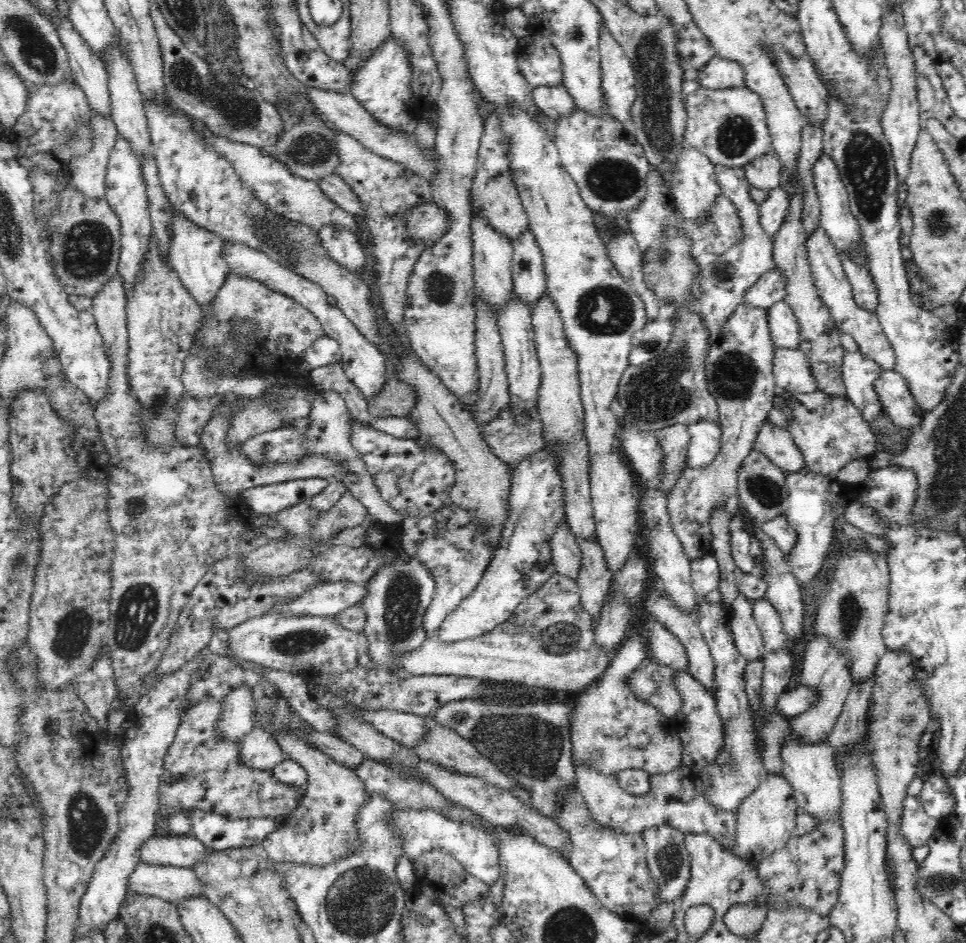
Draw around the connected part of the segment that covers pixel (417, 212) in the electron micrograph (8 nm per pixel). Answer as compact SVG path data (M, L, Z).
M434 202L419 205L404 214L408 238L412 237L418 243L432 244L445 231L448 222L447 210L442 210Z

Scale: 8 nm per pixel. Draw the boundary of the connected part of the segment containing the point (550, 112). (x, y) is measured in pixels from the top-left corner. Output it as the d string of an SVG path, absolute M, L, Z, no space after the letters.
M538 86L532 90L534 103L550 119L558 121L564 116L570 116L575 108L575 102L567 88L558 86Z

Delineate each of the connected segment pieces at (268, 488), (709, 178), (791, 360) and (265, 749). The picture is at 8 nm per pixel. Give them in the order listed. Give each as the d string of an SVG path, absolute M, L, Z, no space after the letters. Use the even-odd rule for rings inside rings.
M300 478L280 484L255 486L242 492L240 498L256 514L268 514L274 518L276 512L283 508L308 502L332 480L320 478Z
M683 147L678 165L673 171L672 180L670 180L671 192L680 216L685 220L704 220L708 212L717 202L717 199L723 194L717 181L715 165L710 162L706 155L702 155L696 148Z
M775 347L772 374L778 390L810 394L819 389L808 357L799 348Z
M254 726L240 740L240 760L246 766L271 770L282 760L277 738L269 730Z

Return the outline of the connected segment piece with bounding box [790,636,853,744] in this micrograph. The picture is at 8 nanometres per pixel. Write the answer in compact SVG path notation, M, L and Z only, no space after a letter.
M814 636L806 644L800 684L818 691L820 698L804 714L790 718L790 731L807 744L826 742L843 711L848 693L853 686L850 661L844 655L843 650L835 648L835 645L826 636Z

